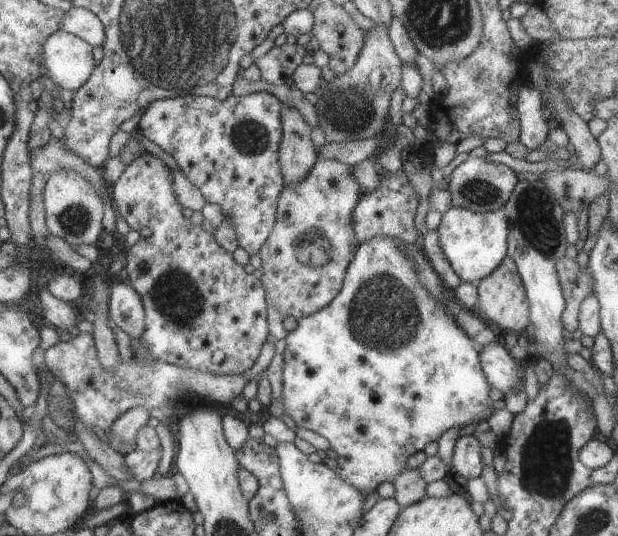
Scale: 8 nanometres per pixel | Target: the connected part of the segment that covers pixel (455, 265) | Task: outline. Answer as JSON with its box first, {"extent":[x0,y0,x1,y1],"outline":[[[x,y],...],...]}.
{"extent":[436,205,508,283],"outline":[[[451,205],[442,213],[436,230],[445,257],[462,282],[477,283],[506,256],[508,221],[502,207],[480,214]]]}

